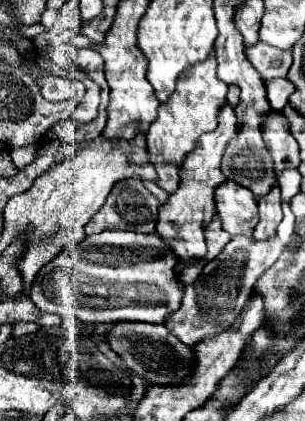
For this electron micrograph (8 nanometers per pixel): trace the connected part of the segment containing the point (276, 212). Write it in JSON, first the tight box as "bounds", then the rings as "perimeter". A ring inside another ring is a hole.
{"bounds":[254,186,282,240],"perimeter":[[[274,186],[274,190],[268,196],[262,196],[258,200],[260,206],[260,222],[254,228],[254,240],[268,240],[274,236],[278,224],[282,222],[282,206],[280,206],[280,190]]]}

